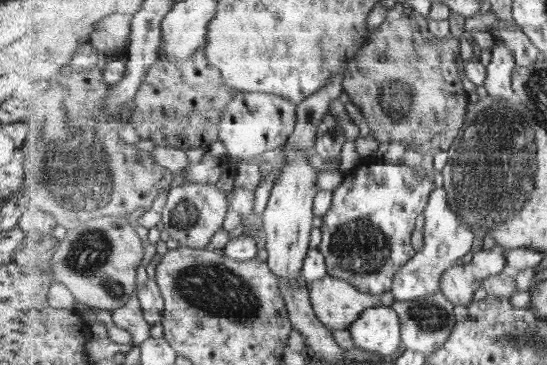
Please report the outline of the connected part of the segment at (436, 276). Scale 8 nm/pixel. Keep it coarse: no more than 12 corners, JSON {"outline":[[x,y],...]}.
{"outline":[[445,188],[424,210],[424,244],[395,273],[391,293],[413,301],[441,292],[475,234]]}

